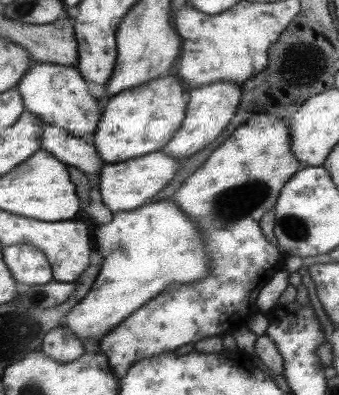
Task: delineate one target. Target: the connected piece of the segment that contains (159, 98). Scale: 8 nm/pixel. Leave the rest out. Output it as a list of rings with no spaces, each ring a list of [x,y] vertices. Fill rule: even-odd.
[[[166,77],[158,81],[150,80],[138,89],[126,89],[109,99],[92,144],[97,147],[98,155],[105,164],[133,160],[158,152],[177,135],[187,111],[184,87],[178,79]]]

